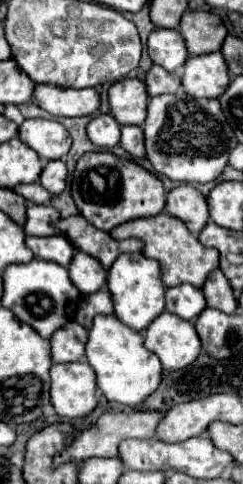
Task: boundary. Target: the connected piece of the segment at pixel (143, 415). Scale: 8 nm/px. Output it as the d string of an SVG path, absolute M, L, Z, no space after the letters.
M145 410L145 412L131 412L131 414L103 414L95 426L91 426L89 430L81 432L73 444L69 448L65 448L65 452L61 452L59 456L55 456L53 464L59 466L61 462L67 462L67 460L75 460L75 462L83 462L87 458L93 458L93 456L99 456L99 458L115 458L119 456L119 444L121 440L125 438L153 438L155 436L155 430L157 430L157 424L161 422L163 414L157 412L157 410Z

